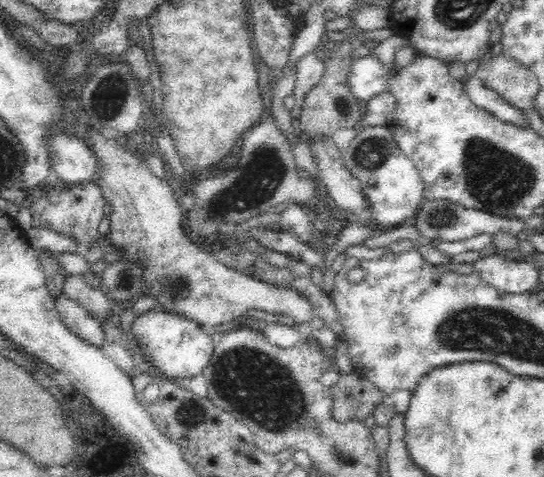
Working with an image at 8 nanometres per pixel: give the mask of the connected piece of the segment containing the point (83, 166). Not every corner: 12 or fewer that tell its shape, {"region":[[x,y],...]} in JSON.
{"region":[[52,135],[51,169],[67,184],[96,183],[84,139]]}

